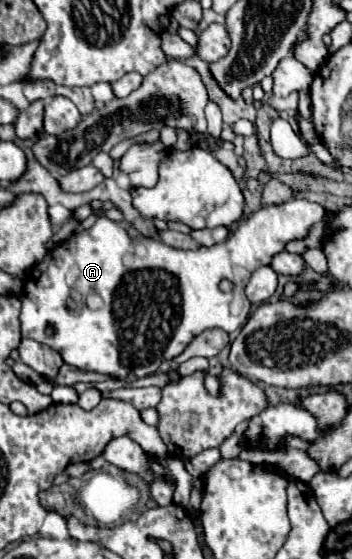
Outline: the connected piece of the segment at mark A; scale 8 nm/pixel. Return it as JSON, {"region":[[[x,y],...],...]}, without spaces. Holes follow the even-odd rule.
{"region":[[[295,198],[293,202],[281,206],[257,210],[249,218],[239,220],[225,242],[201,246],[197,250],[179,250],[149,236],[131,238],[121,224],[99,216],[89,230],[75,232],[71,238],[57,244],[53,250],[49,250],[45,260],[29,272],[29,280],[23,288],[25,296],[19,318],[21,334],[51,346],[61,354],[65,364],[87,372],[109,374],[121,380],[149,376],[161,366],[163,360],[173,360],[179,356],[195,334],[201,334],[207,328],[221,328],[225,332],[235,332],[241,328],[251,312],[251,302],[243,292],[245,284],[249,282],[249,274],[259,266],[271,264],[271,258],[281,252],[289,240],[307,236],[307,230],[319,222],[323,214],[323,206],[305,198]],[[223,278],[229,278],[235,286],[229,294],[219,290],[219,282]],[[91,294],[101,300],[97,308],[87,304]],[[47,326],[53,326],[53,336],[47,334]]]}

